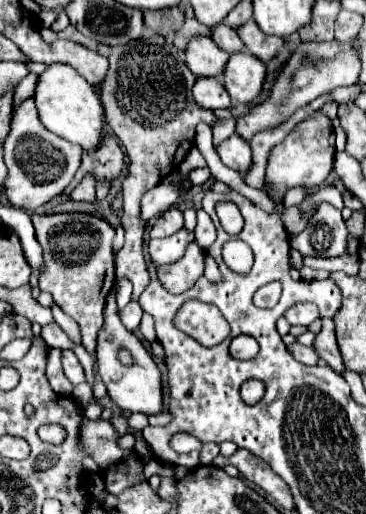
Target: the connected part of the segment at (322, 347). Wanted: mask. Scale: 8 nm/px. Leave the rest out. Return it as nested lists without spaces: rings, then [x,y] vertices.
[[[324,318],[322,320],[322,330],[320,334],[316,334],[316,342],[314,342],[314,348],[316,352],[320,354],[320,358],[324,358],[328,362],[328,366],[332,370],[336,370],[338,374],[344,374],[346,368],[342,364],[342,356],[340,356],[340,350],[336,346],[336,334],[334,334],[334,322],[330,318]]]

